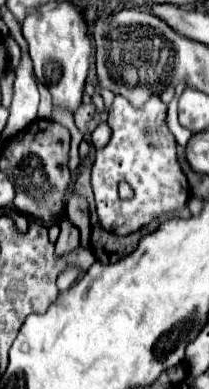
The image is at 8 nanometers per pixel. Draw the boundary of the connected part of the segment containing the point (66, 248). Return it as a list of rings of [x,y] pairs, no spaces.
[[[65,217],[61,221],[61,235],[57,239],[57,245],[55,245],[55,255],[57,257],[63,257],[71,251],[75,251],[79,247],[79,229],[71,225],[71,221]]]

